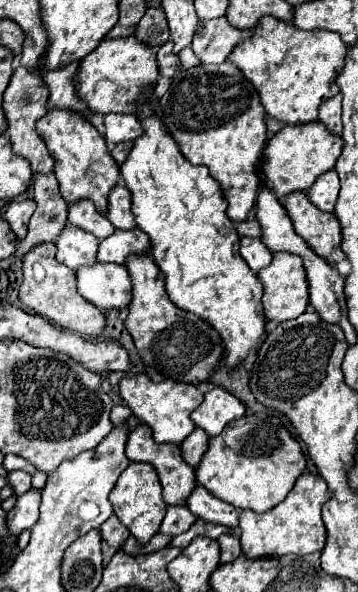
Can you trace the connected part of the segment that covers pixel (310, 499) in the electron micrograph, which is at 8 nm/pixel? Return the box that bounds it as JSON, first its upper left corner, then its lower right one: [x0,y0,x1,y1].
[241,472,329,558]

